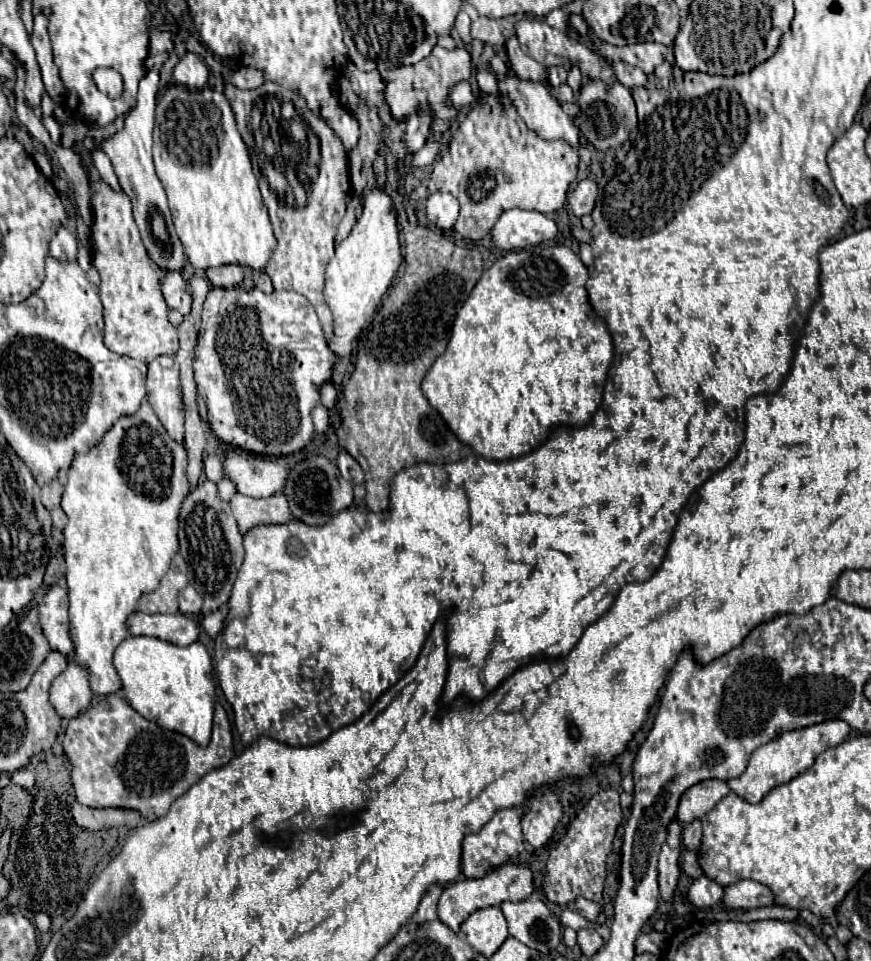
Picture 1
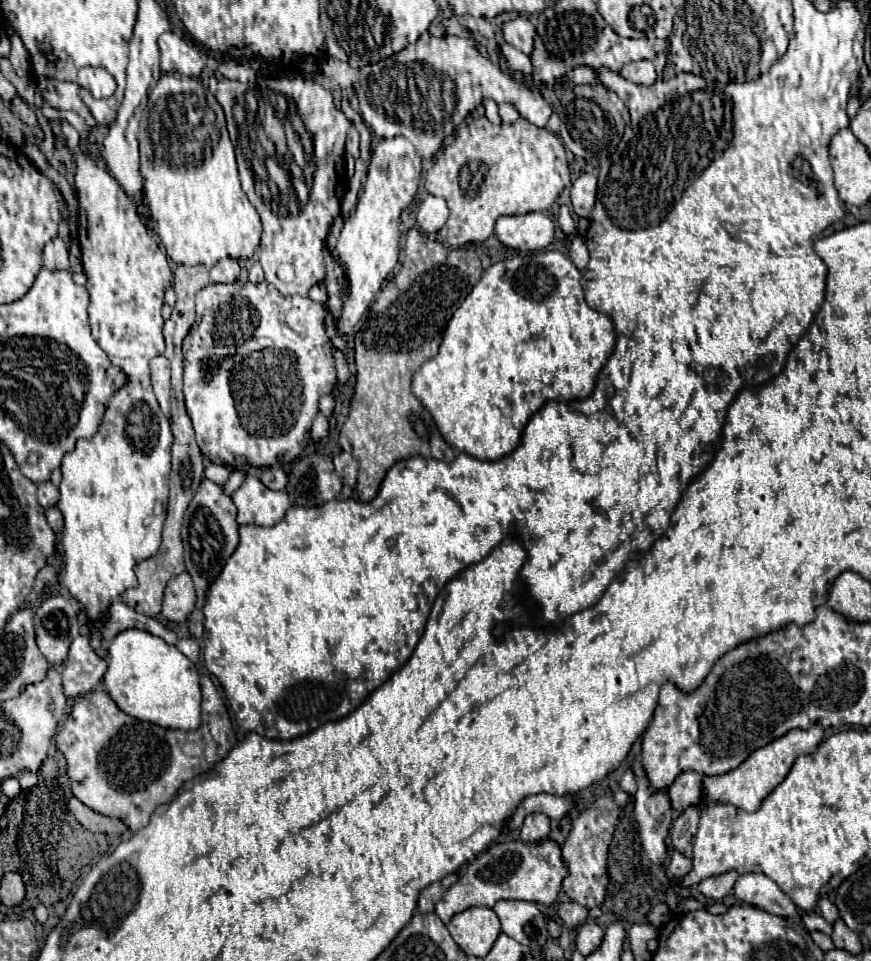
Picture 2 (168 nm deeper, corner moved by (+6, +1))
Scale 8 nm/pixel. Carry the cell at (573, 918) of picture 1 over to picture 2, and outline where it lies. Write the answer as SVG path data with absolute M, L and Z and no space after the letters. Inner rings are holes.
M503 840L489 846L473 862L467 864L461 880L445 892L441 902L437 902L435 914L447 924L461 910L467 910L471 906L493 908L497 900L529 900L553 906L561 892L561 882L567 874L569 872L561 856L561 846L555 840L543 840L539 844Z

